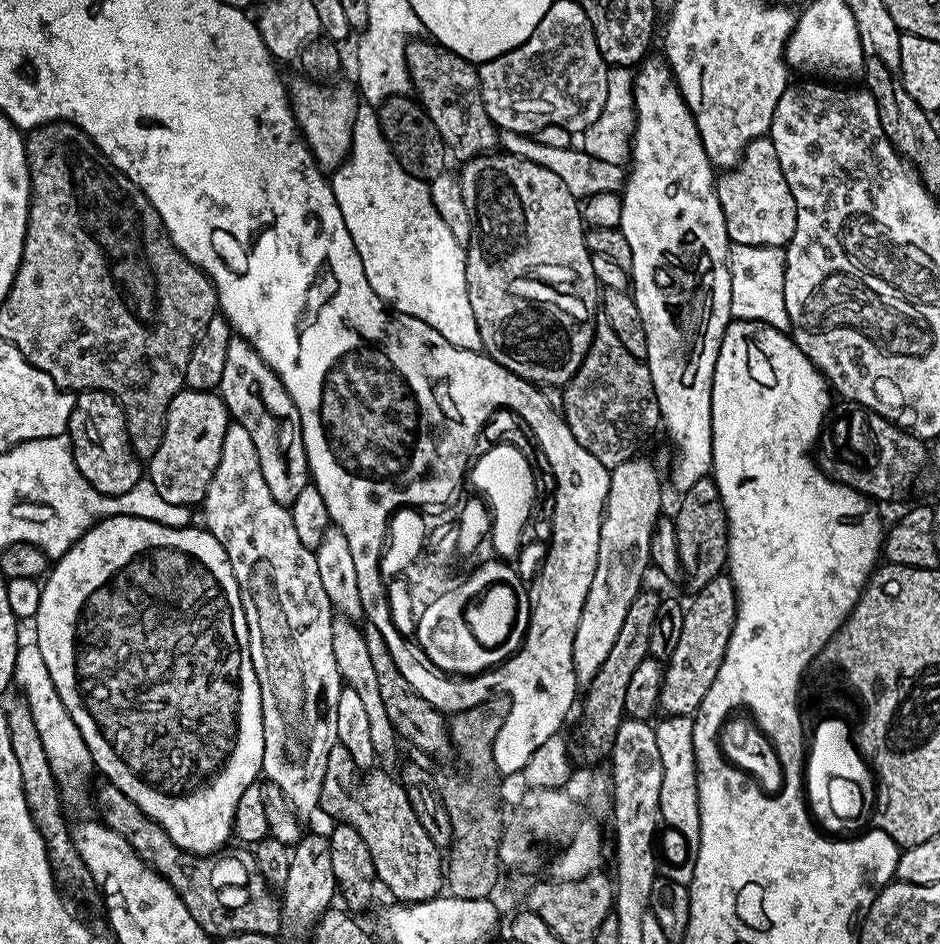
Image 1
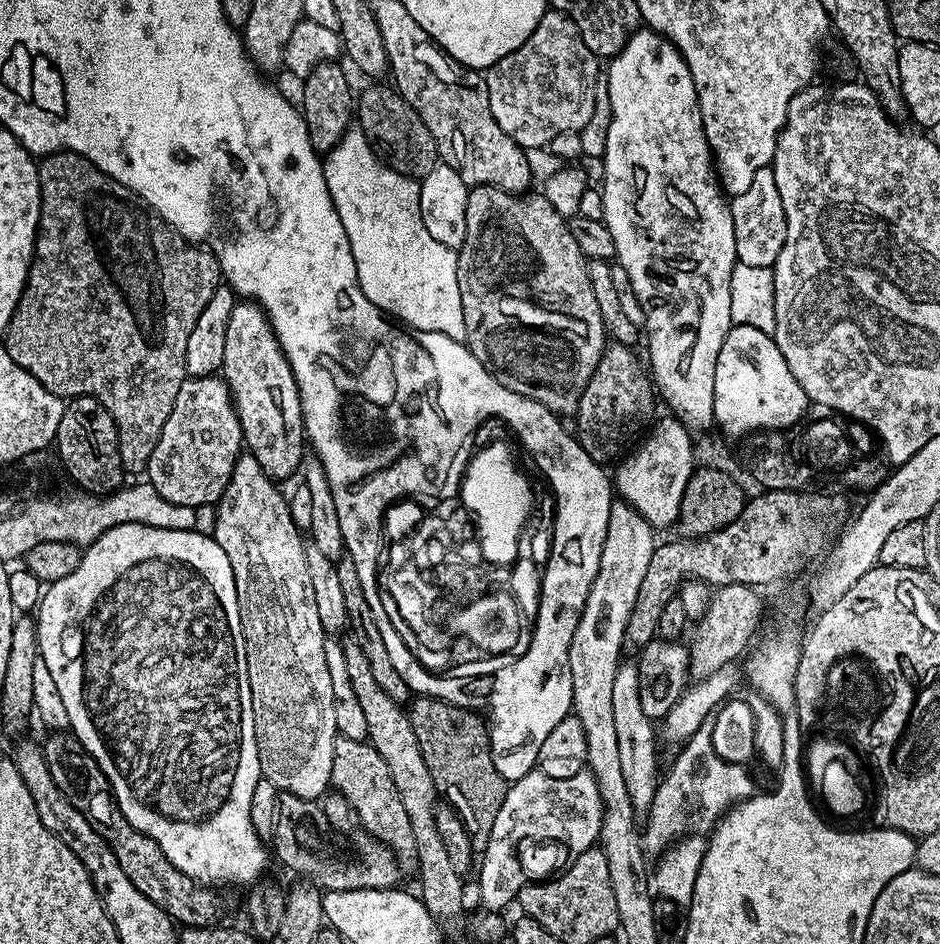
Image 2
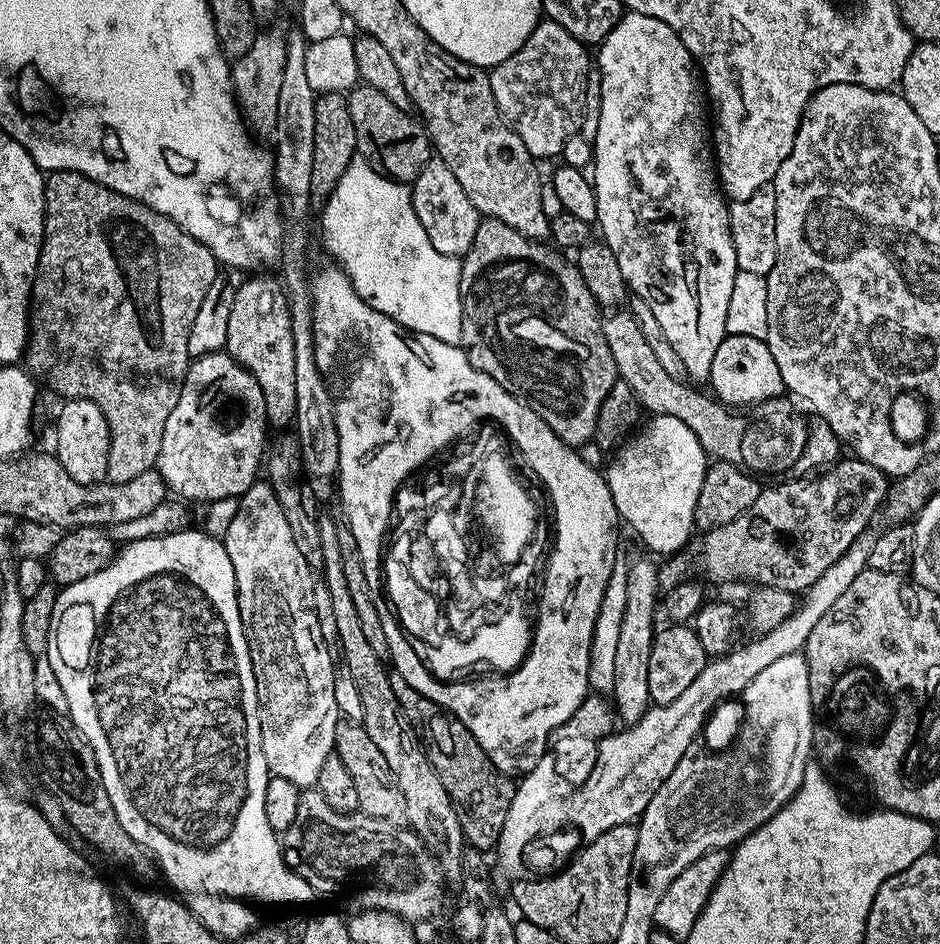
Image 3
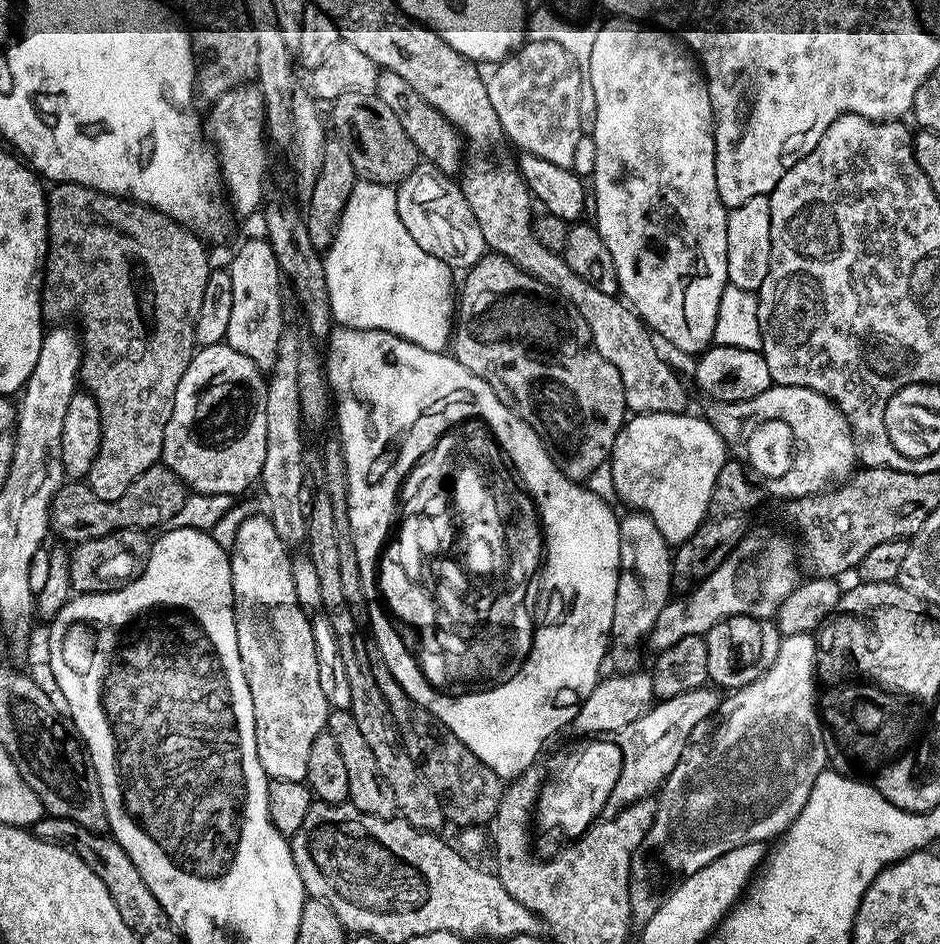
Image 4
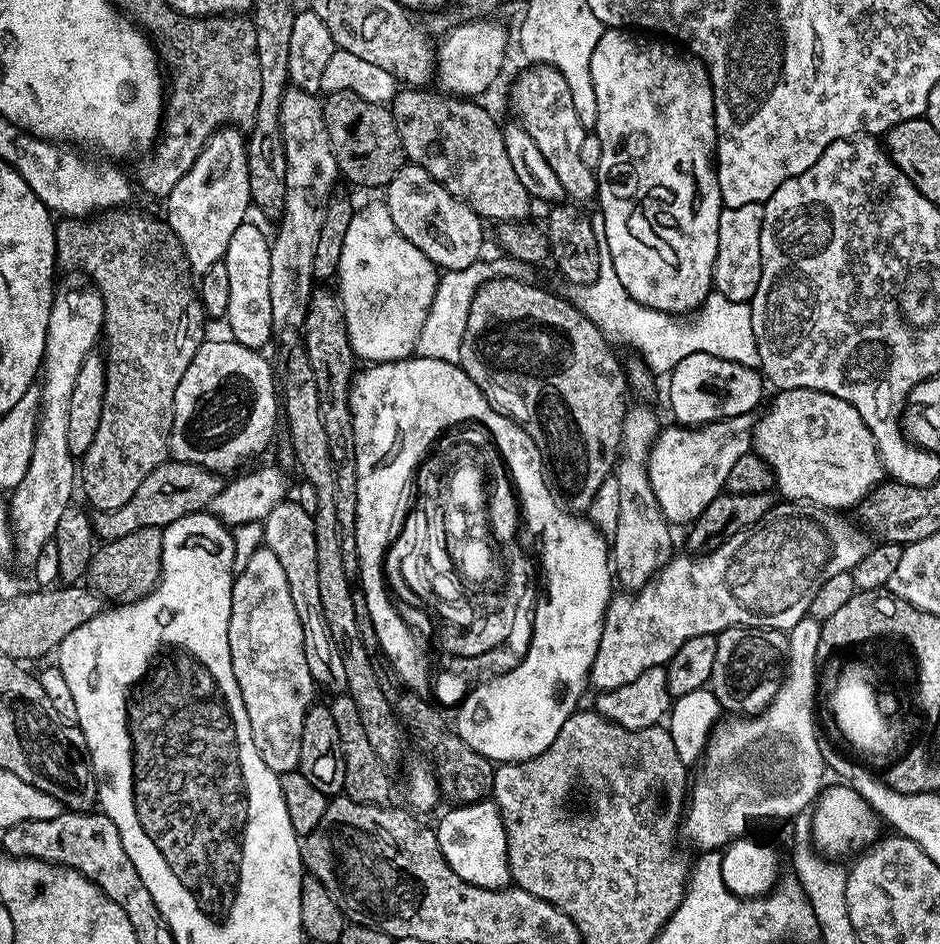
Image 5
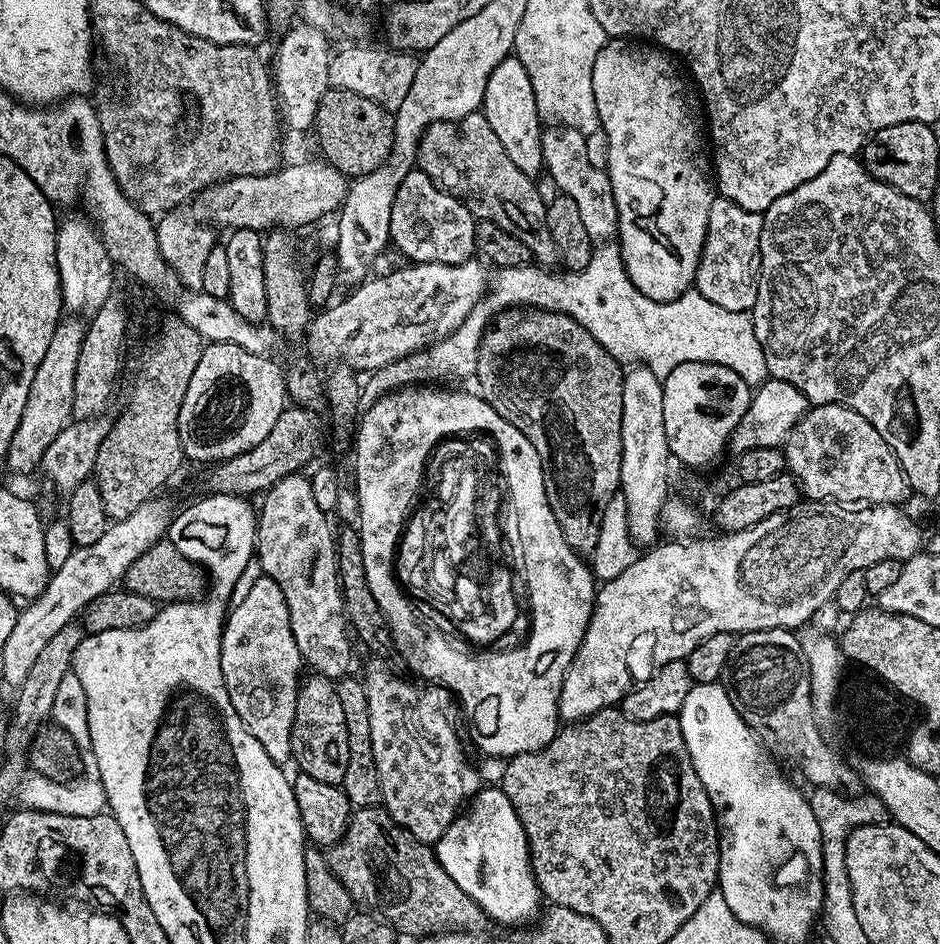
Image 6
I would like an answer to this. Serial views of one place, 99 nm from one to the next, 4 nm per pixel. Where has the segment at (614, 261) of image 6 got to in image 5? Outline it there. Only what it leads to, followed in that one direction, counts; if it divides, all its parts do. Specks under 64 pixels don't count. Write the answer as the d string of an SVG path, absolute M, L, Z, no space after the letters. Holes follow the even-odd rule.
M604 250L600 254L600 269L594 282L579 285L575 289L574 300L604 333L609 341L616 342L621 336L630 347L636 348L635 355L648 364L656 374L671 373L672 369L690 354L714 354L730 362L738 362L747 368L759 369L758 342L754 338L752 325L752 305L748 302L734 302L721 292L711 291L689 324L679 324L675 315L659 312L650 306L642 306L628 293L626 286L618 282L610 254ZM481 258L465 268L453 268L445 271L439 277L434 302L426 316L426 322L422 326L422 334L416 343L416 352L426 358L434 358L451 364L460 363L460 351L466 334L466 322L468 311L472 305L472 299L476 292L488 280L497 278L520 278L525 275L525 265L511 258L499 258L500 260L487 260Z

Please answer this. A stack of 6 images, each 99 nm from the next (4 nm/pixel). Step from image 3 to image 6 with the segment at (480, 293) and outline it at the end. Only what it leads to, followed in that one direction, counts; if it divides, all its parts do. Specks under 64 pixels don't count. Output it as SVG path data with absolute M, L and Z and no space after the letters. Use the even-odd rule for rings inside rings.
M509 308L497 315L496 319L489 324L484 331L484 337L480 340L478 350L478 362L476 363L476 374L474 377L475 387L484 401L506 422L518 426L530 442L534 442L534 450L538 450L538 458L542 458L542 470L544 471L544 485L546 486L546 498L550 502L550 510L554 510L554 518L558 518L558 526L562 526L562 538L570 542L575 552L590 554L598 546L598 530L602 522L602 514L610 498L614 498L620 491L620 475L622 474L622 386L624 385L624 372L621 361L614 359L604 347L574 318L570 318L561 312L548 312L545 308Z

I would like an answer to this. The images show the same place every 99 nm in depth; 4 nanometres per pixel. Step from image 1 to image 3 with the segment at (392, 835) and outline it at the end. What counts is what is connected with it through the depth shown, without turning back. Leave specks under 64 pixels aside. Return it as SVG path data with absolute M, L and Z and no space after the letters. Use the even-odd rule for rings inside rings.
M356 722L337 724L334 754L342 760L342 766L346 766L358 790L359 811L365 816L400 824L406 814L406 798L402 798L402 790L398 790L398 782L394 782L394 774L390 774L390 766L386 766L386 758L382 758L378 746L374 746L374 741L370 739L370 734L366 734L364 727Z

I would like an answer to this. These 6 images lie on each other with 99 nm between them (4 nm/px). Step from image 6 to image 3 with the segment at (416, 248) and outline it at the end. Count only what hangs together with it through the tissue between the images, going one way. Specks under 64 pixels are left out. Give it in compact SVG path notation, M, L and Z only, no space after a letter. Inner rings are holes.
M438 158L429 160L416 179L411 181L410 187L414 214L418 214L418 222L422 222L434 250L438 250L438 254L463 258L474 242L482 217L470 202L466 190L458 186L458 178L454 178L450 166Z

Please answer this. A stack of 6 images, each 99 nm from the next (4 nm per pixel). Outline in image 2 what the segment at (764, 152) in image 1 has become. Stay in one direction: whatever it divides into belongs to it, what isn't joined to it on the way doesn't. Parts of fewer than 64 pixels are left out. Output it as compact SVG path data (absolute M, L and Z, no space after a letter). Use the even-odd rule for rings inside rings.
M771 167L760 168L754 174L754 182L743 194L731 197L732 221L734 222L734 242L736 243L737 261L746 266L762 266L771 268L782 250L782 242L786 242L786 210L782 210L782 194L778 194L778 186L774 182Z

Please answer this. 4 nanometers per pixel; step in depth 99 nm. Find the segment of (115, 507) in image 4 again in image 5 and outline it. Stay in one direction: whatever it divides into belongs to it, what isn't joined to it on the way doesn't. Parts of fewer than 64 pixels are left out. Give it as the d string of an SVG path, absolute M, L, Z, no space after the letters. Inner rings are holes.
M169 458L162 466L158 466L158 470L150 470L150 475L142 482L142 486L138 486L138 490L134 490L134 498L130 498L126 506L118 506L118 510L109 512L91 513L95 535L101 541L107 542L126 538L126 534L134 534L134 530L143 528L163 530L170 522L178 522L178 518L205 511L211 499L222 491L224 486L221 473Z

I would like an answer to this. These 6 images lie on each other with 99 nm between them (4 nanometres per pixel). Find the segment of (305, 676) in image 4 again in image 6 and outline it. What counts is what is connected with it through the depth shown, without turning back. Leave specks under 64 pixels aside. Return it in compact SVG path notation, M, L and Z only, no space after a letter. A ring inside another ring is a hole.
M263 574L257 577L245 590L244 597L231 605L225 619L220 647L222 682L226 682L226 694L230 694L230 702L246 730L258 738L262 750L276 764L284 766L292 760L290 734L302 679L302 661L298 642L294 642L294 630L290 630L286 598L282 598L278 582Z

